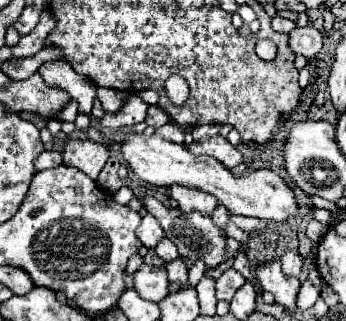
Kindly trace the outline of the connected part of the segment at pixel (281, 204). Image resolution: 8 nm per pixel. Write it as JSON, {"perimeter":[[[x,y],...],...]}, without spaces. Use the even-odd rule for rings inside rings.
{"perimeter":[[[127,134],[123,140],[123,158],[127,166],[145,182],[155,186],[167,184],[185,184],[215,196],[231,214],[267,218],[273,222],[289,222],[299,214],[299,204],[291,186],[273,170],[255,170],[243,176],[233,176],[221,162],[211,156],[195,156],[185,146],[163,140],[153,134],[143,138],[141,134]]]}

